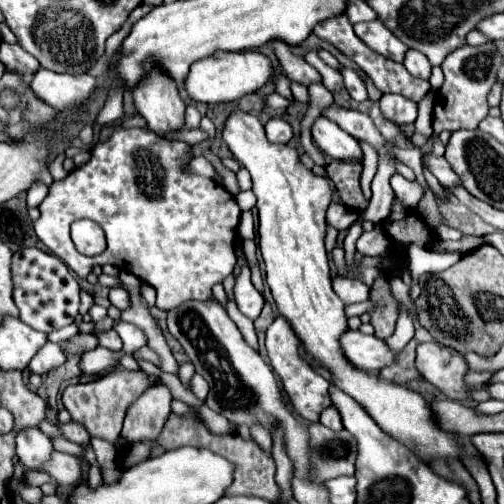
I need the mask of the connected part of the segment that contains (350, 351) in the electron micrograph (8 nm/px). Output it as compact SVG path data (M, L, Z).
M347 330L339 338L343 356L359 370L381 370L395 360L395 354L387 344L375 336L365 336L361 332Z

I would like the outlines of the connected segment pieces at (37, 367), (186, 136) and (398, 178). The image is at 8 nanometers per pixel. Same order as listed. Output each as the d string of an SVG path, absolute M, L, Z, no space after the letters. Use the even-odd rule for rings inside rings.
M47 342L47 344L37 352L37 356L31 360L29 370L31 370L33 374L41 374L41 376L43 376L43 374L47 374L49 370L61 366L63 362L65 362L65 356L63 356L61 348L59 348L57 344Z
M181 130L179 134L177 134L177 140L181 140L181 142L187 142L189 146L193 146L193 144L199 144L199 142L203 142L203 140L207 140L207 134L203 132L203 130Z
M395 174L391 178L391 188L395 190L395 196L403 202L405 208L415 208L423 196L423 188L417 182L405 180L401 174Z

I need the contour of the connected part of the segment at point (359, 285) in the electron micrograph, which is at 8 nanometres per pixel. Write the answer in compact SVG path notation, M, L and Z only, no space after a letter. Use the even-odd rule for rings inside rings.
M337 276L333 280L333 290L347 306L365 302L369 298L369 286L365 282L361 282L359 278L339 278Z

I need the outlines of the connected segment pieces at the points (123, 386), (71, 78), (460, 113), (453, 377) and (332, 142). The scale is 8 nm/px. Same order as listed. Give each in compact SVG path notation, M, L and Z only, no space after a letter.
M113 368L105 376L97 378L95 382L87 384L71 384L63 390L63 406L69 410L71 418L79 424L83 424L89 434L95 438L103 438L111 444L121 436L121 426L127 408L151 386L149 374L143 370L125 370L125 368Z
M39 68L29 82L29 88L39 100L47 102L57 112L63 112L71 104L87 98L95 88L95 80L89 74L57 74Z
M487 42L481 46L461 46L453 50L445 62L441 64L445 72L445 82L435 96L433 108L433 130L439 134L443 130L455 132L461 128L477 128L477 124L487 116L487 94L495 84L497 70L503 66L503 56L495 48L495 42Z
M437 342L417 346L417 370L451 400L469 400L471 386L465 382L469 364L465 358Z
M319 116L311 126L313 142L323 150L323 154L337 160L361 160L361 146L357 140L347 136L335 122Z

